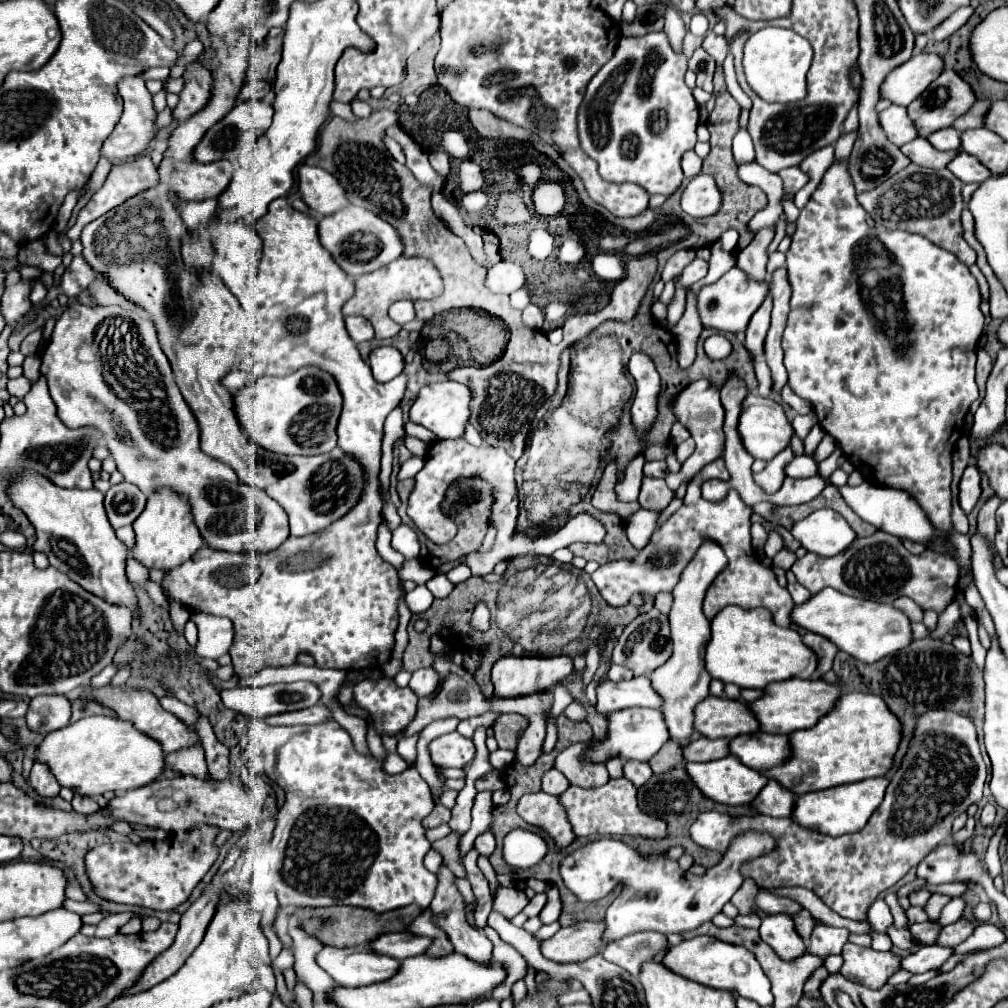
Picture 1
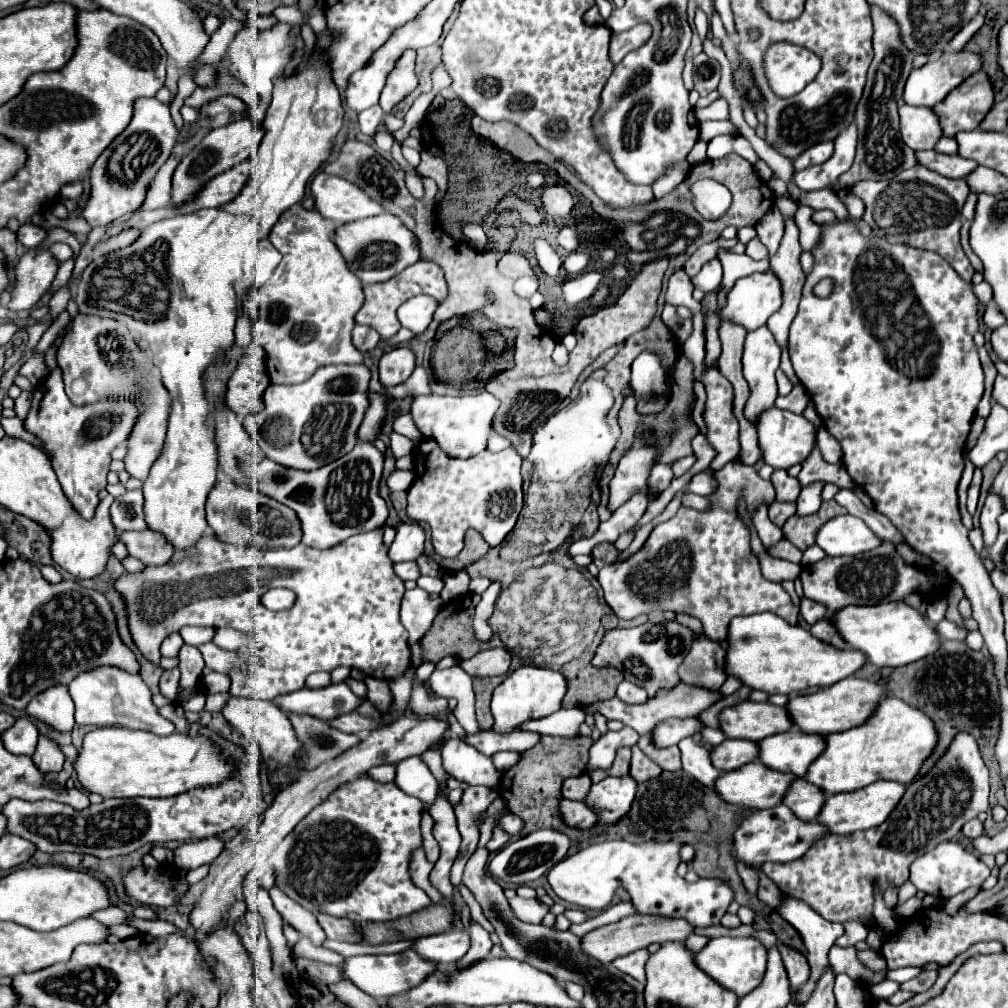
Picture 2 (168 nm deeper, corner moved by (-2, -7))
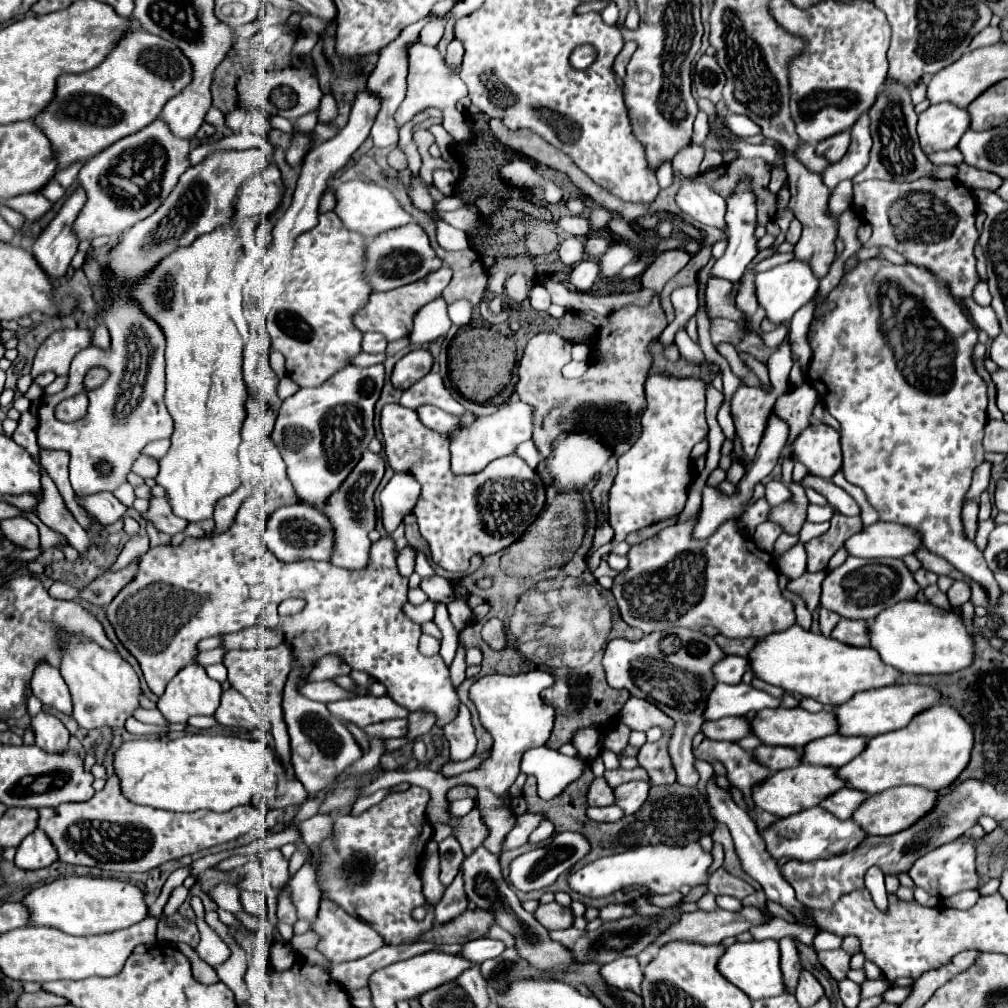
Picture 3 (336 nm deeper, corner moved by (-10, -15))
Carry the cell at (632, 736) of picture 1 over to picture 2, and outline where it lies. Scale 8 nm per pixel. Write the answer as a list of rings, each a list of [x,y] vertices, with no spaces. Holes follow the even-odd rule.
[[[696,717],[690,719],[666,719],[664,723],[658,723],[652,731],[652,743],[656,743],[656,747],[670,747],[670,745],[678,745],[680,739],[694,735],[696,731],[700,731],[702,725],[698,723]]]

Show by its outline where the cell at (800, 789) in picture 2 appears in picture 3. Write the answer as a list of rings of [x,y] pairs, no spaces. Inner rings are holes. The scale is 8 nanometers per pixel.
[[[842,787],[840,791],[836,791],[828,799],[824,799],[822,807],[826,811],[832,811],[838,819],[848,819],[848,817],[852,817],[856,807],[860,807],[860,803],[864,803],[866,797],[868,795],[864,795],[864,791],[856,791],[854,787]]]

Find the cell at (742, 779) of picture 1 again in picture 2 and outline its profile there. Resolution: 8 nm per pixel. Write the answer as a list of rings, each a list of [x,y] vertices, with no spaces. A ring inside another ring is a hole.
[[[760,761],[742,765],[740,769],[722,773],[714,781],[716,793],[734,805],[752,809],[770,809],[780,805],[794,775],[778,773]]]

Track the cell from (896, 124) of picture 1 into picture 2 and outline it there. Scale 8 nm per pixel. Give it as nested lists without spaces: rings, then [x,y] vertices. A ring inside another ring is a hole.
[[[902,105],[900,109],[900,133],[904,143],[914,149],[932,149],[942,137],[938,117],[932,109]]]

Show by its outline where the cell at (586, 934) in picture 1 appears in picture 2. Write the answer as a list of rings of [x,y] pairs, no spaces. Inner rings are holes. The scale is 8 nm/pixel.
[[[630,915],[616,923],[598,927],[582,937],[582,951],[600,961],[600,963],[612,963],[614,959],[622,955],[630,955],[632,951],[640,947],[648,947],[650,943],[666,943],[666,941],[684,941],[692,933],[692,927],[684,919],[666,919],[658,915]]]

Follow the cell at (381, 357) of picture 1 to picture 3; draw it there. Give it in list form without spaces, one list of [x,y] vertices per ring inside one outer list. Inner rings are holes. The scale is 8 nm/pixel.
[[[428,349],[410,351],[396,363],[394,373],[392,373],[392,383],[398,389],[408,389],[414,383],[418,383],[424,375],[428,375],[432,365],[434,365],[434,357]]]

